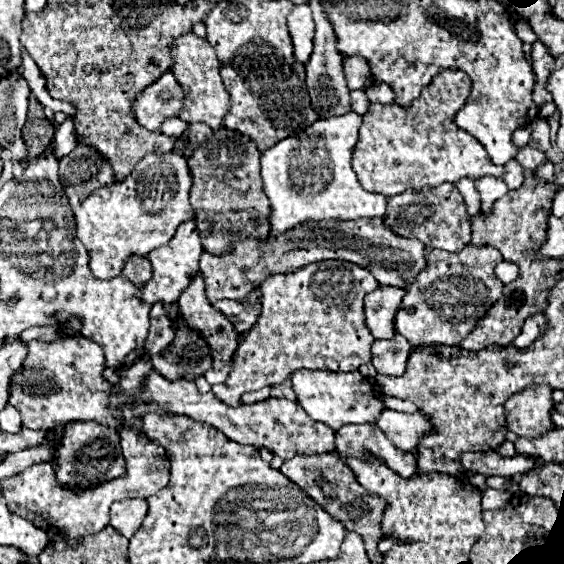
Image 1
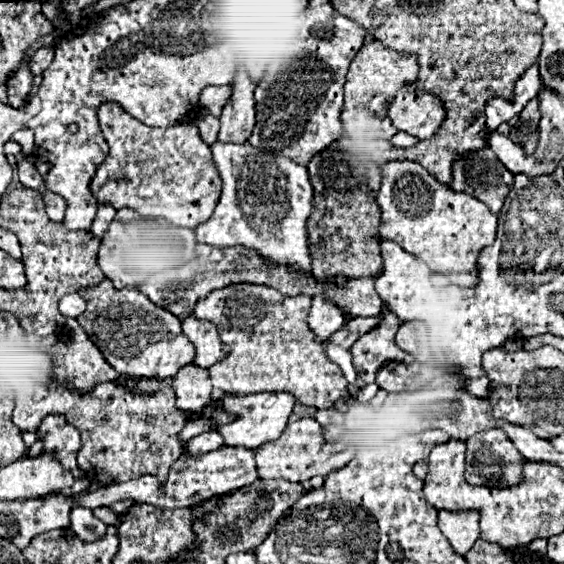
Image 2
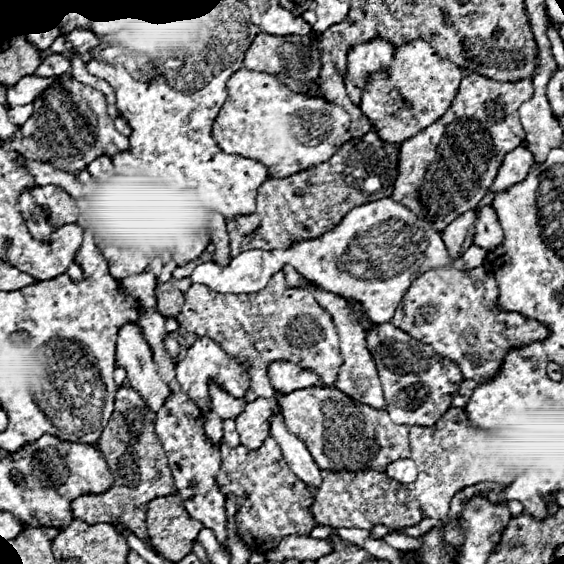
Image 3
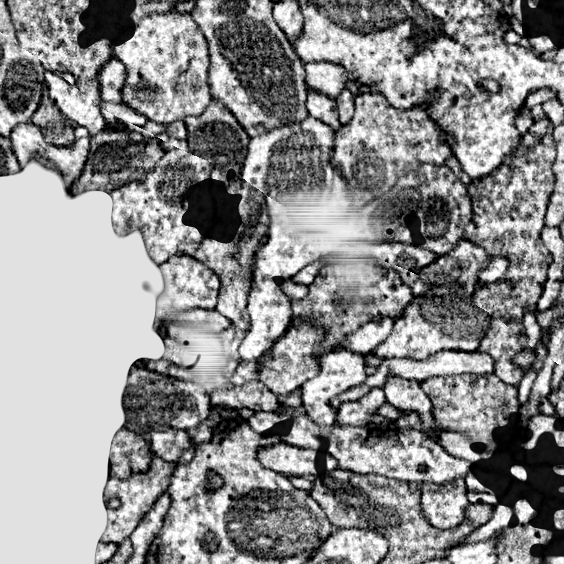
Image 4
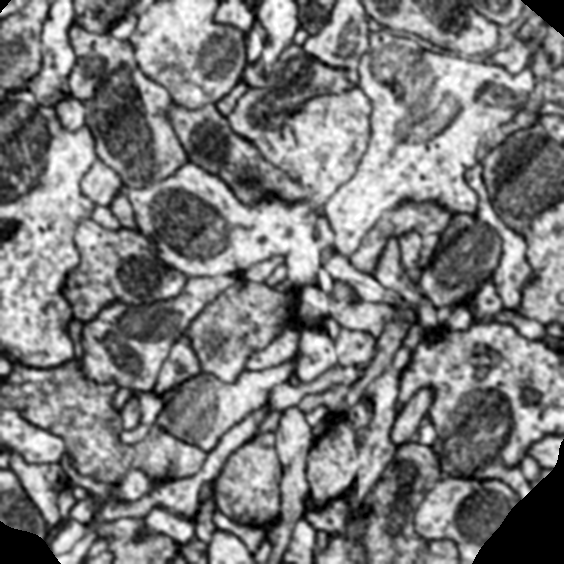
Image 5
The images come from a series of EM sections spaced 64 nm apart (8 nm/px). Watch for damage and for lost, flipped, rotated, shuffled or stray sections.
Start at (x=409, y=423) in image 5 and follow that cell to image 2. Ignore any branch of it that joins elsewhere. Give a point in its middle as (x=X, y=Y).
(x=300, y=453)

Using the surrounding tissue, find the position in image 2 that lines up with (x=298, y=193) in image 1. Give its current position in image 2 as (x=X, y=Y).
(x=274, y=214)

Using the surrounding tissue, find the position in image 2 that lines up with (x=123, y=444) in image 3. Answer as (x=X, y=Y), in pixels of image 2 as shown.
(x=249, y=524)

